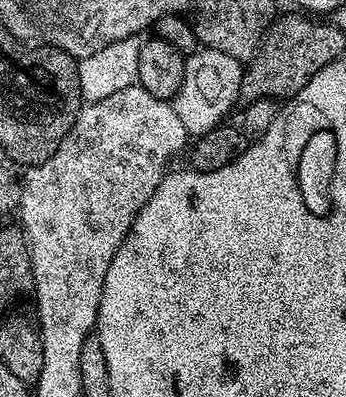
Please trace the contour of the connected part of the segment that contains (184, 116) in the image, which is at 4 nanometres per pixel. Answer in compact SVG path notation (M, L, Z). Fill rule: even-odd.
M201 47L196 53L186 56L183 83L171 98L171 104L190 138L201 137L208 129L213 129L228 118L225 116L232 111L233 100L236 102L241 96L242 72L242 62L231 59L231 55L218 49Z

